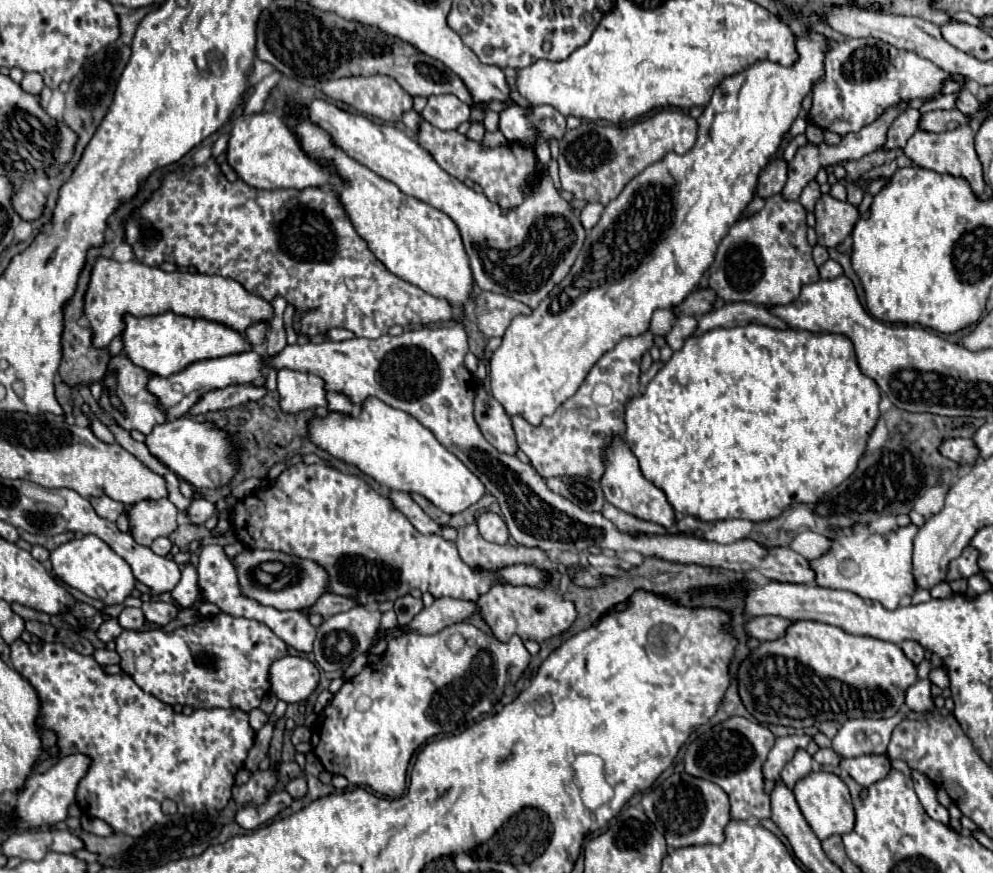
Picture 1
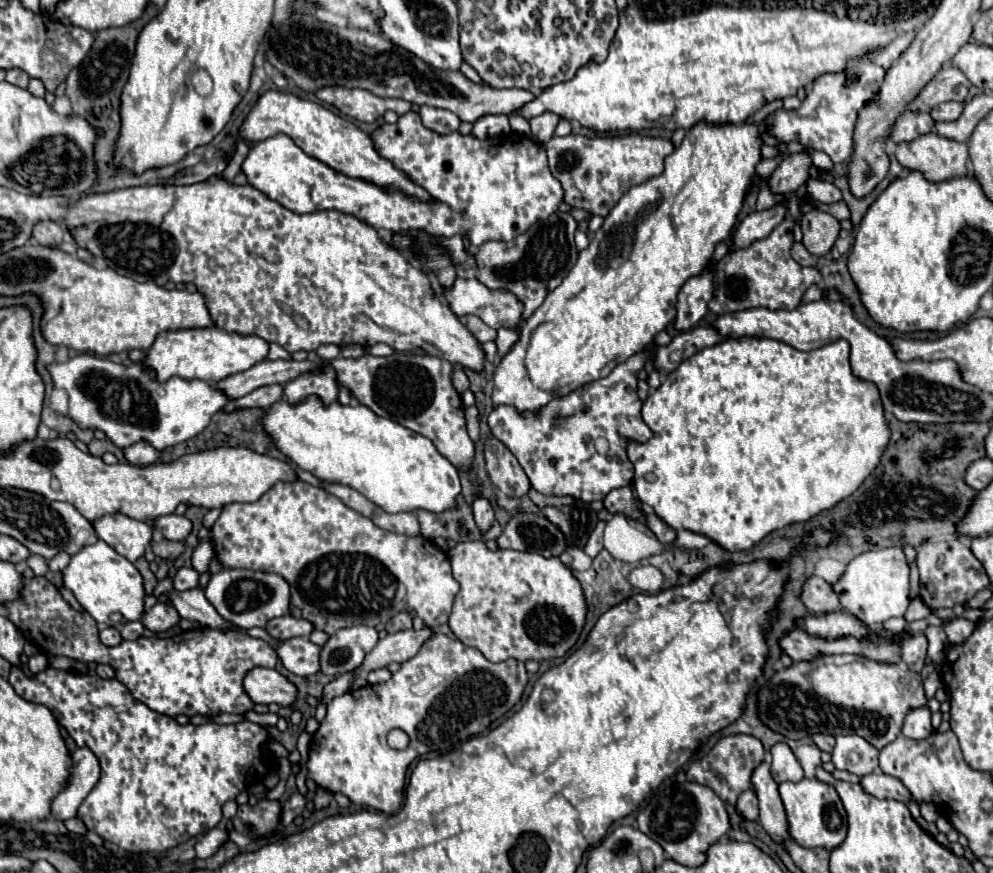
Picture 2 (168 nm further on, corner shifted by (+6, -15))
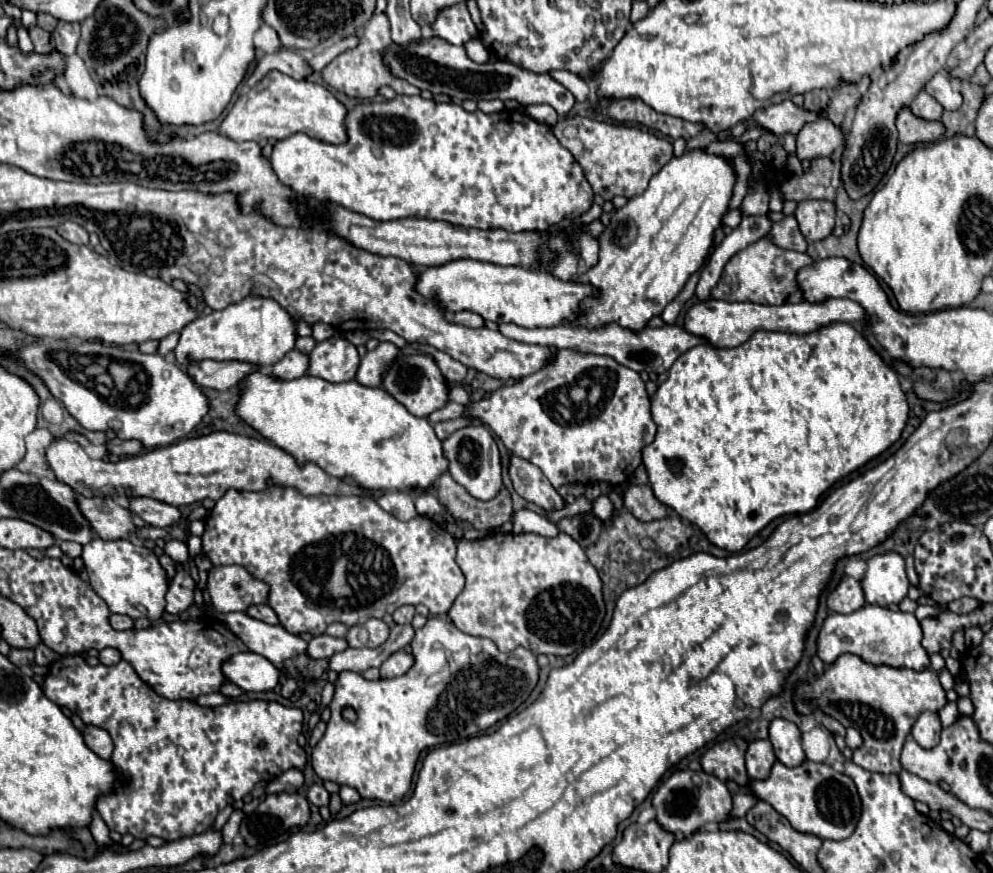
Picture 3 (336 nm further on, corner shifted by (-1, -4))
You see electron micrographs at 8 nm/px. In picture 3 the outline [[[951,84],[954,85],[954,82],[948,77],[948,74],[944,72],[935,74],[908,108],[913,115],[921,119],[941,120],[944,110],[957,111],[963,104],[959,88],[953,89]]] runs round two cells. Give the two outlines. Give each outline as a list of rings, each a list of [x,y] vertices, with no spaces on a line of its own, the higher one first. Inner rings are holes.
[[[940,72],[935,74],[932,79],[925,85],[924,91],[927,91],[931,97],[940,103],[946,111],[957,111],[963,104],[959,88],[951,87],[954,82],[948,77],[948,74]]]
[[[924,90],[918,93],[917,97],[915,97],[913,103],[911,103],[908,108],[913,112],[913,115],[927,121],[941,120],[941,116],[944,113],[944,109],[940,103]]]

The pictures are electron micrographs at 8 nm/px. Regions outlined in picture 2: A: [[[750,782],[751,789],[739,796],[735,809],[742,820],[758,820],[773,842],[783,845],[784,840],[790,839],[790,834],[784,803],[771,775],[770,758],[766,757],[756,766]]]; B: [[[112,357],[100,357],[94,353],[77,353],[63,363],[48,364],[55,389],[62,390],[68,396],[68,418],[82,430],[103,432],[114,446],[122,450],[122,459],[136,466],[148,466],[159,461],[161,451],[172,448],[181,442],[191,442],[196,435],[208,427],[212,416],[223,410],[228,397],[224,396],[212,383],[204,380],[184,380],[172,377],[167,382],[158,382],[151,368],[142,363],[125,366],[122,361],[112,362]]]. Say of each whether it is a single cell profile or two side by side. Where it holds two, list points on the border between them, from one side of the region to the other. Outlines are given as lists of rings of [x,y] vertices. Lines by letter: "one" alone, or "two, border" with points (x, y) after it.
A: two, border (751, 788), (758, 802), (759, 820)
B: two, border (122, 450), (136, 441), (143, 440), (160, 451)

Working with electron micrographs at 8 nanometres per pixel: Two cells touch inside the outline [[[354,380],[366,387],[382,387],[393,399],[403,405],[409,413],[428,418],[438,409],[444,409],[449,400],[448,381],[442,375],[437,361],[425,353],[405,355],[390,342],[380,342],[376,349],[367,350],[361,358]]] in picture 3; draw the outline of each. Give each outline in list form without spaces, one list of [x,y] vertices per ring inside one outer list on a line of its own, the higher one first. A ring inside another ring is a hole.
[[[380,342],[376,349],[367,350],[361,358],[354,380],[366,387],[380,387],[381,374],[388,369],[399,351],[397,346],[390,342]]]
[[[401,351],[395,357],[395,360],[388,365],[388,369],[381,374],[381,385],[393,399],[403,405],[409,413],[420,418],[428,418],[438,409],[444,409],[449,400],[448,381],[442,375],[437,361],[425,353],[415,353],[414,355],[405,355]]]

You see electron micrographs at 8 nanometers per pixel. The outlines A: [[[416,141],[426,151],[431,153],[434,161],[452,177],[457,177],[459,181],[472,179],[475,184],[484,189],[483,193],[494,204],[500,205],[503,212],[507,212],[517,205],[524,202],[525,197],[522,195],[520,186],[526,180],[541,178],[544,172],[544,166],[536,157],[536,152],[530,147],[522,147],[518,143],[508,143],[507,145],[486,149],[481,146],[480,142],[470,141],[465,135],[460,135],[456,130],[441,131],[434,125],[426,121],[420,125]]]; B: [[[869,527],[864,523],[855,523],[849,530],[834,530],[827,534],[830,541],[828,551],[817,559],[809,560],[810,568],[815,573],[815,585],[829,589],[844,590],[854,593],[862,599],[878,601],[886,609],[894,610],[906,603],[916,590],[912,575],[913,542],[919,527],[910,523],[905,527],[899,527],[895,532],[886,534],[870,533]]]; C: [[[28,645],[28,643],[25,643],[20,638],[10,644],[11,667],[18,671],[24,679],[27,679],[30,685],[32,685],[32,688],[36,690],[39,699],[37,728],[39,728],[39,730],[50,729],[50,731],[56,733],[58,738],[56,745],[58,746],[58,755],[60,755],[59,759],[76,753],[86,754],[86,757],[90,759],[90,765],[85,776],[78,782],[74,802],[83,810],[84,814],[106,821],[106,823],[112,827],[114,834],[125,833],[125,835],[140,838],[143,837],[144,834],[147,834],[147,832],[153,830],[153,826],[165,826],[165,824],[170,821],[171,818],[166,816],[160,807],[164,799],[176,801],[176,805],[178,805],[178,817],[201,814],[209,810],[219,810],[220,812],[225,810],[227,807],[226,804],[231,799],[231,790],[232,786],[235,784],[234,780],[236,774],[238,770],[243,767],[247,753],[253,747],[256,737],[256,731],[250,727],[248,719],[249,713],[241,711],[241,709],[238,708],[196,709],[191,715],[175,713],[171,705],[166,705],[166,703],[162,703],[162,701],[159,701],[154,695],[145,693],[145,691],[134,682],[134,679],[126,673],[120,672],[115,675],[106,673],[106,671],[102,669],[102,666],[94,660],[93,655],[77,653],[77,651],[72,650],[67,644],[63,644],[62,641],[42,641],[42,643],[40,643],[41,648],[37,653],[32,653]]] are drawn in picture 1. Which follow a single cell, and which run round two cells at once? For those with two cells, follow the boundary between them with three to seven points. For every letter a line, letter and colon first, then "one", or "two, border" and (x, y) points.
A: one
B: one
C: one

